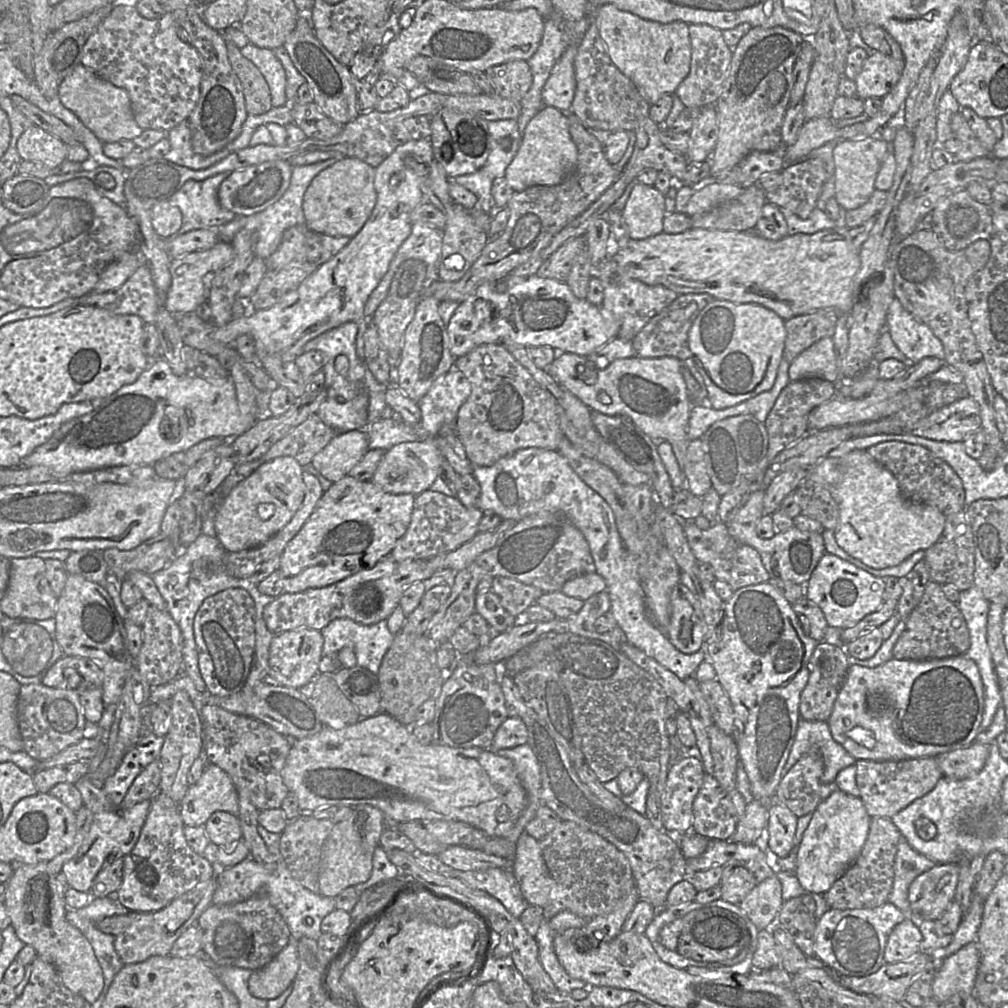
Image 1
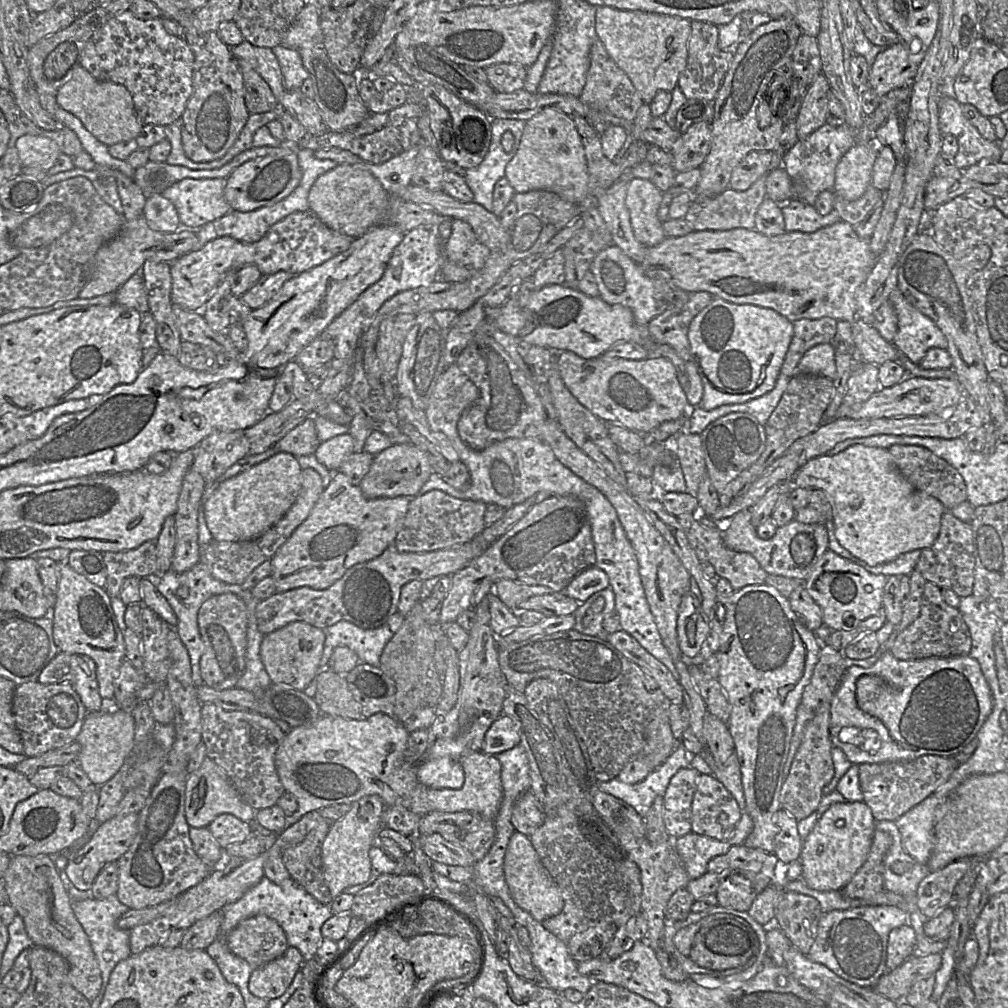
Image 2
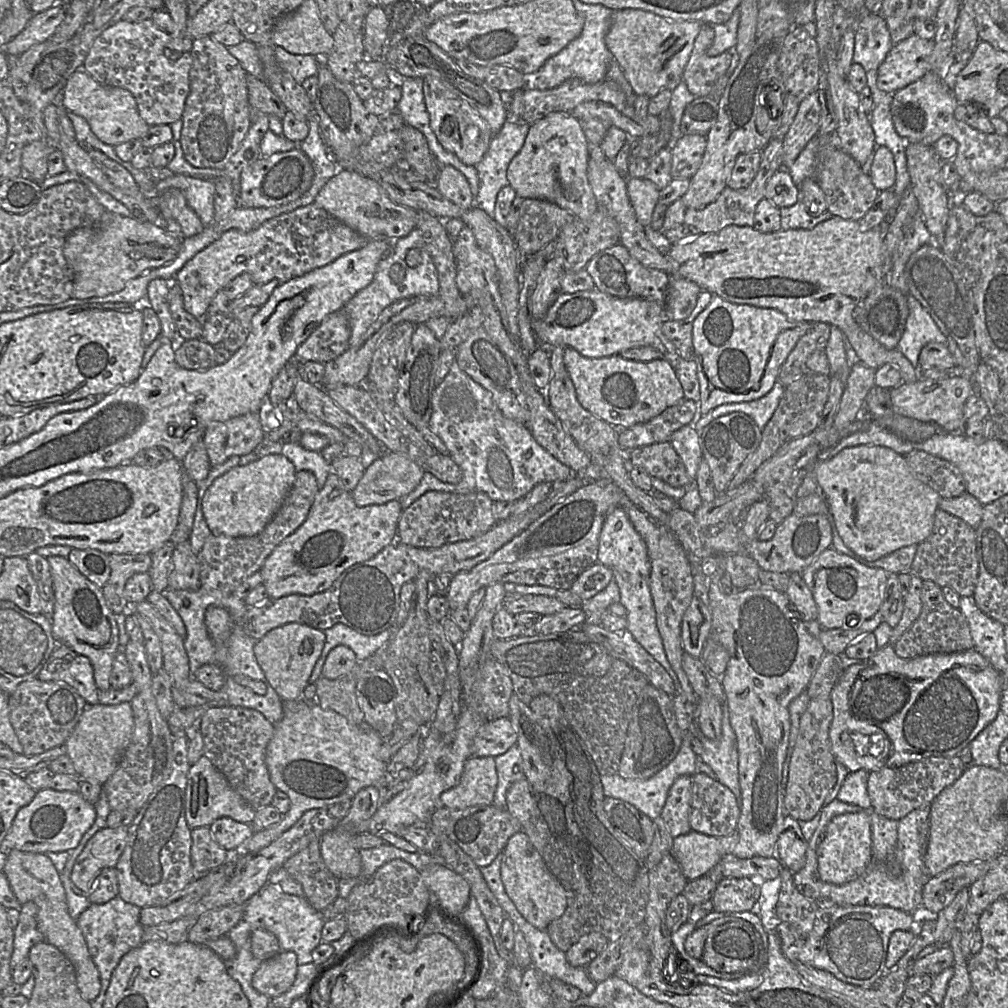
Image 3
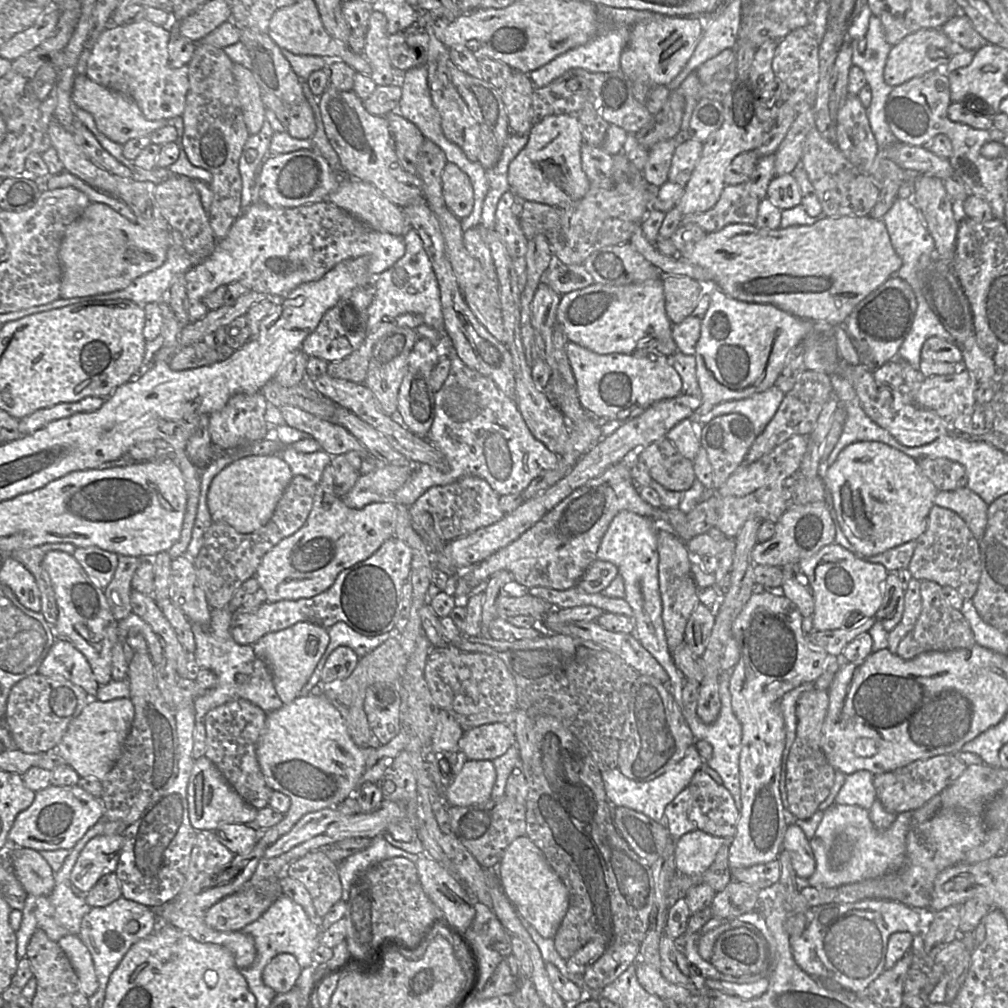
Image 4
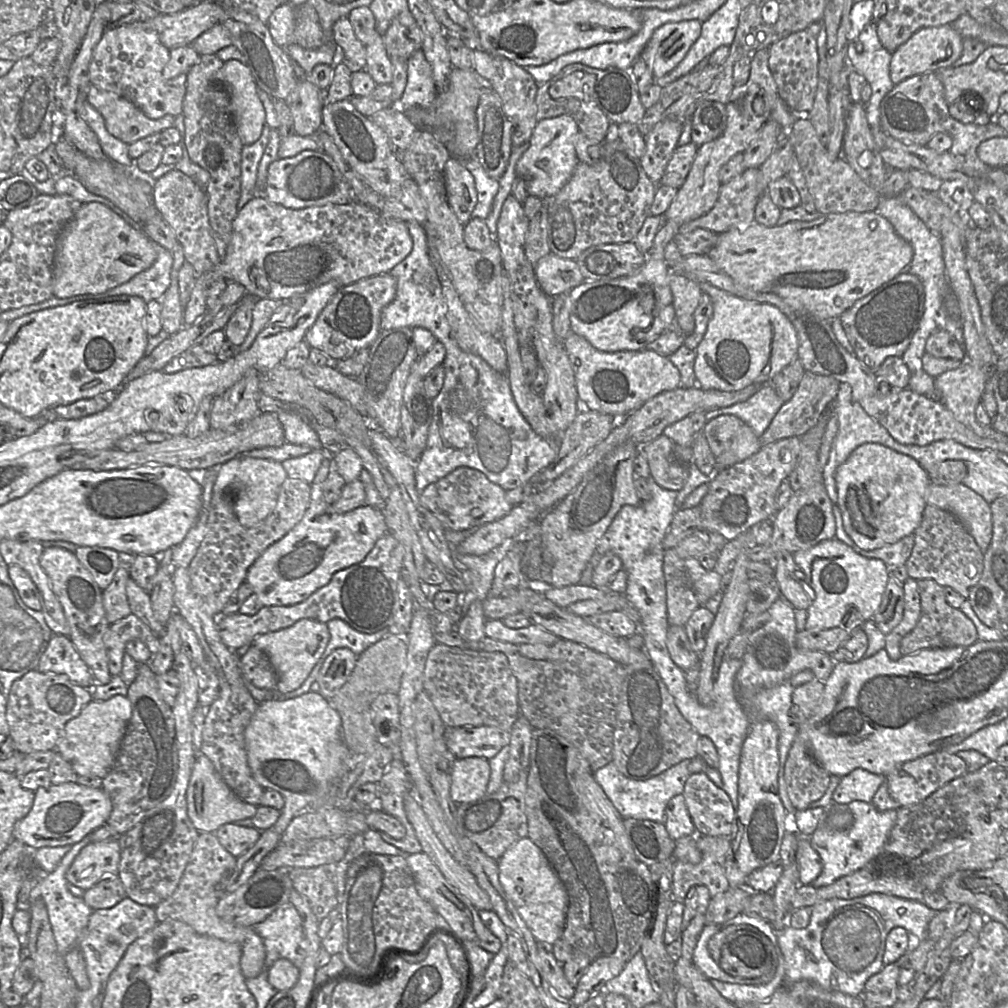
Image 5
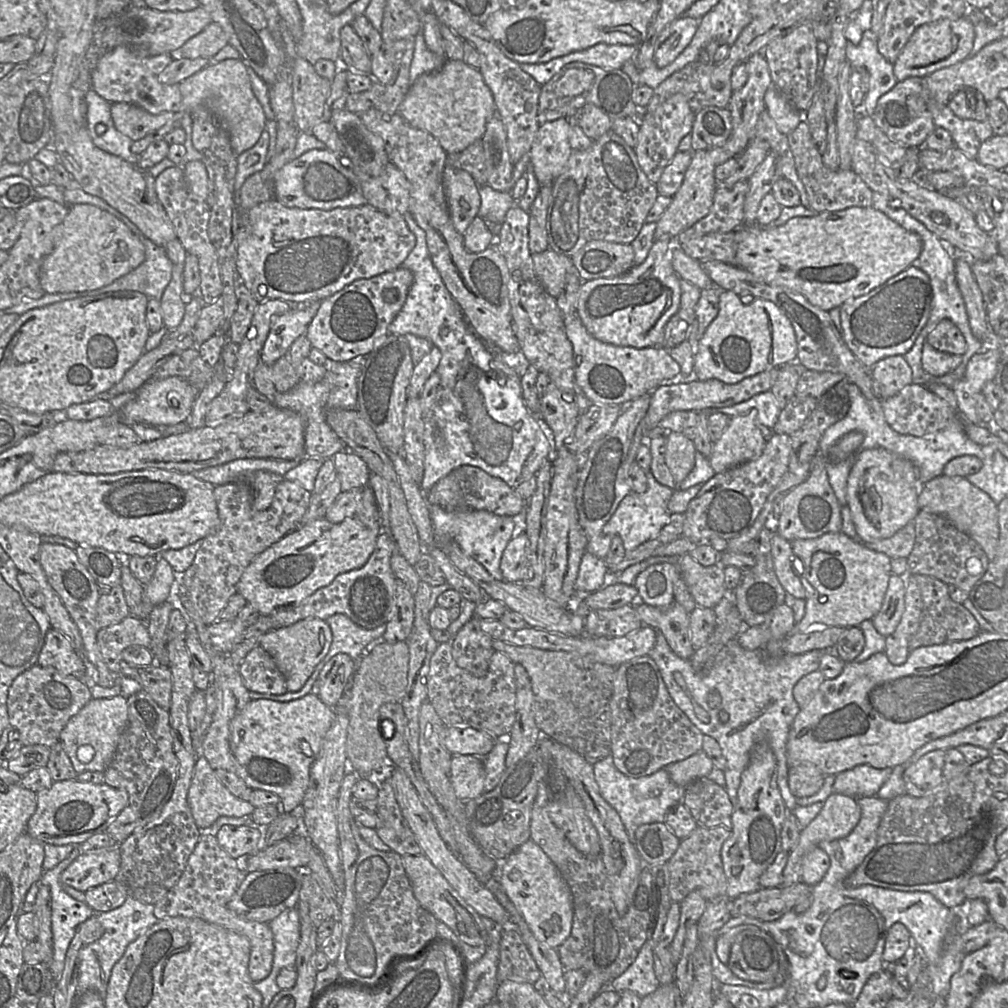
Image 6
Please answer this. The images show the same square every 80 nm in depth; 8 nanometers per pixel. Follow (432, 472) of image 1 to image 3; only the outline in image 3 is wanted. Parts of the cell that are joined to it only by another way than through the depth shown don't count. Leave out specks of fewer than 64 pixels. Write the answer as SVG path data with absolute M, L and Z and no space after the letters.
M392 451L382 453L368 468L351 491L355 504L359 507L382 505L399 500L412 492L420 483L425 469L403 454Z

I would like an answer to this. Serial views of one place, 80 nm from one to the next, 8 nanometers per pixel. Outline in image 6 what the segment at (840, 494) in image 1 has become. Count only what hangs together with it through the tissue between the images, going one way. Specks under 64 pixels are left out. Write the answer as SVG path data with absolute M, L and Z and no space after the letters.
M882 447L860 452L847 479L847 506L864 541L887 539L914 520L920 511L918 469L909 459Z

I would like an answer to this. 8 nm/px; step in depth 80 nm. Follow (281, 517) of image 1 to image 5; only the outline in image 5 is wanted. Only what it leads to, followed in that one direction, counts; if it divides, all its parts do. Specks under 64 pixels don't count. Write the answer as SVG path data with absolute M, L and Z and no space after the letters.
M250 456L235 457L217 468L213 494L227 494L234 500L234 512L246 528L261 524L274 510L279 491L288 475L281 462Z

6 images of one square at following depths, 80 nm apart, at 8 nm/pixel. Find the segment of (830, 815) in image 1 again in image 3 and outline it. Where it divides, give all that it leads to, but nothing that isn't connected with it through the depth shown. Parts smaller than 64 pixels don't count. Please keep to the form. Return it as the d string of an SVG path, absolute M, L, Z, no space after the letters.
M861 810L834 817L817 847L818 874L822 881L835 885L858 878L872 862L870 811Z

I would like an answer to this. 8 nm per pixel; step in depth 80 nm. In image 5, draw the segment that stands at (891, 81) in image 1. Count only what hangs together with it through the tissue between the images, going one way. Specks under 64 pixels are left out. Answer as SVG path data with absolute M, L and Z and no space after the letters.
M950 24L921 28L892 53L890 62L892 82L896 85L909 77L937 72L952 66L962 54L963 40L964 38Z

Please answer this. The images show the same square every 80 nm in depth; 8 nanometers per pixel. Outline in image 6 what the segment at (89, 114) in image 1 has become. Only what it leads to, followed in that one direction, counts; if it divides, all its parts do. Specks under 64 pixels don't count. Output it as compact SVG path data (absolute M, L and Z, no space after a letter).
M115 102L111 103L111 116L115 128L132 141L136 141L161 128L173 118L174 113L152 115L136 105Z

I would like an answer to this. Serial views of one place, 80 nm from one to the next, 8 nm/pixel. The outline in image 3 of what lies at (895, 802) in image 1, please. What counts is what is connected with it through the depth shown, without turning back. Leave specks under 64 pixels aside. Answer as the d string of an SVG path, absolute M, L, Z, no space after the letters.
M959 755L932 756L900 767L886 767L870 771L867 791L871 809L881 816L899 821L913 810L931 804L944 789L960 778L966 767Z

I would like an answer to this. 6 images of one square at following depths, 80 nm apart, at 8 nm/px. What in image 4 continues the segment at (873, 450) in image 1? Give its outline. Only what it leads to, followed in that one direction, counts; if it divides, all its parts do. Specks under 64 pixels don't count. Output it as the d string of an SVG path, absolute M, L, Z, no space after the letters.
M948 458L915 459L920 471L938 491L954 491L967 485L967 472L962 464Z

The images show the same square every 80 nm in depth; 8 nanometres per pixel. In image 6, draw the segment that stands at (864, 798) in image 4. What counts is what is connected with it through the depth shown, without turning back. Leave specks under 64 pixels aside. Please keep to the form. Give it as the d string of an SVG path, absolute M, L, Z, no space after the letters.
M856 766L835 775L833 793L853 799L874 797L887 781L893 768Z

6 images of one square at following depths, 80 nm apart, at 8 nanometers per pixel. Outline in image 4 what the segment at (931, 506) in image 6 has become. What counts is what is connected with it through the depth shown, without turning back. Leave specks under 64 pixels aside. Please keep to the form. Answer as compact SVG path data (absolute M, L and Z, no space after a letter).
M967 486L954 491L938 491L934 503L958 514L978 541L983 538L989 505Z

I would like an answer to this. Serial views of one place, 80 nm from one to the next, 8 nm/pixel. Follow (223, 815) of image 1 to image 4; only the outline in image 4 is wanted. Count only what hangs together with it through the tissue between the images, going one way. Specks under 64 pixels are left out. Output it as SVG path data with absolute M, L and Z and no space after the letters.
M222 823L213 831L221 844L231 852L243 854L257 844L260 833L245 824Z

